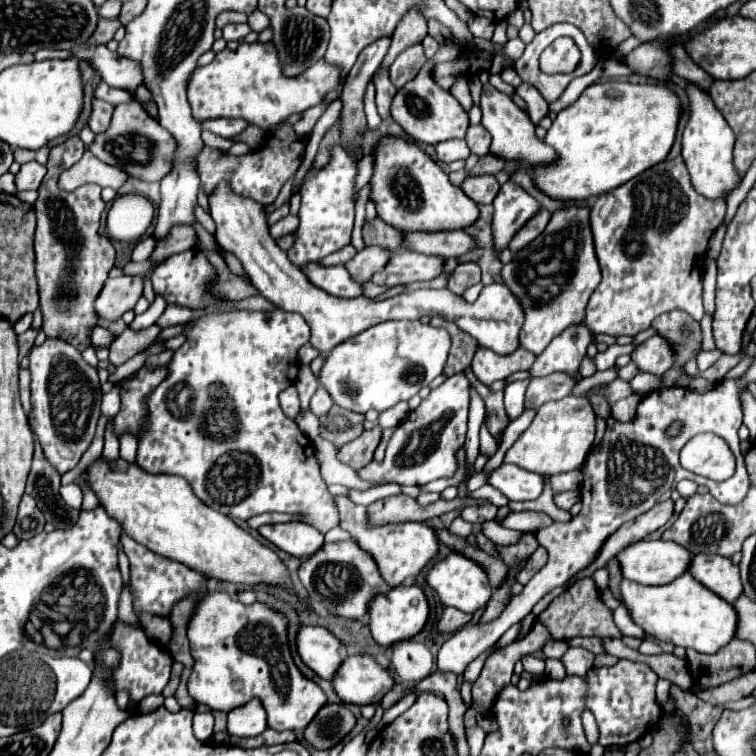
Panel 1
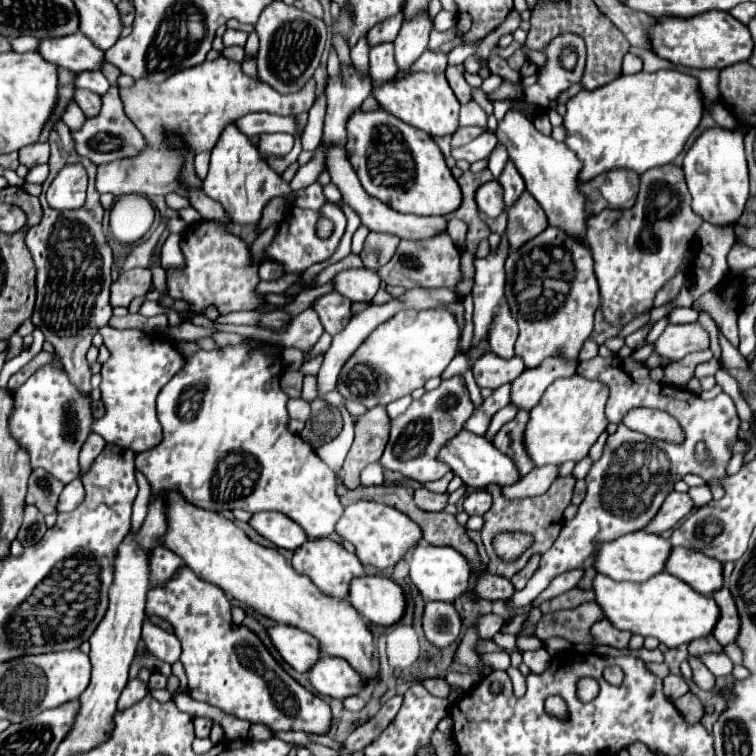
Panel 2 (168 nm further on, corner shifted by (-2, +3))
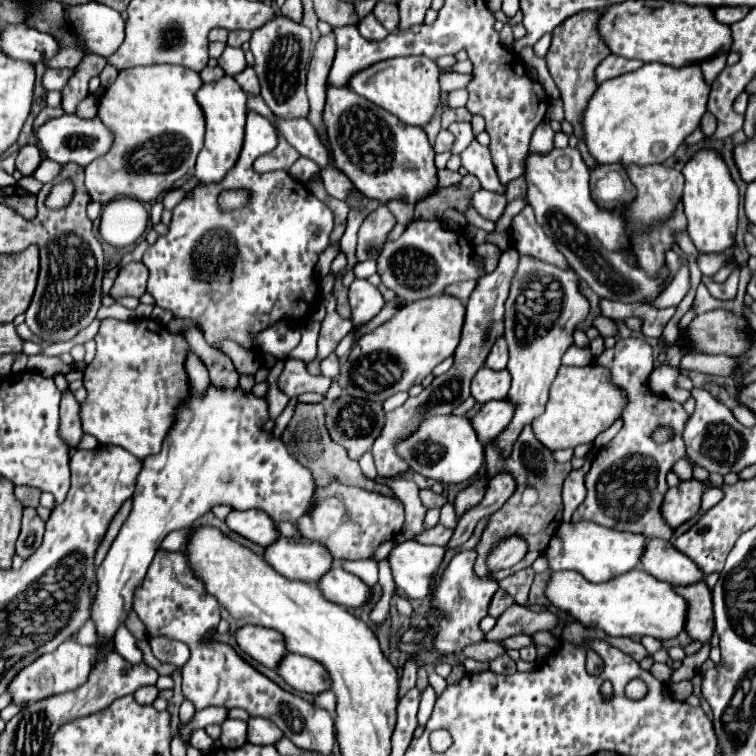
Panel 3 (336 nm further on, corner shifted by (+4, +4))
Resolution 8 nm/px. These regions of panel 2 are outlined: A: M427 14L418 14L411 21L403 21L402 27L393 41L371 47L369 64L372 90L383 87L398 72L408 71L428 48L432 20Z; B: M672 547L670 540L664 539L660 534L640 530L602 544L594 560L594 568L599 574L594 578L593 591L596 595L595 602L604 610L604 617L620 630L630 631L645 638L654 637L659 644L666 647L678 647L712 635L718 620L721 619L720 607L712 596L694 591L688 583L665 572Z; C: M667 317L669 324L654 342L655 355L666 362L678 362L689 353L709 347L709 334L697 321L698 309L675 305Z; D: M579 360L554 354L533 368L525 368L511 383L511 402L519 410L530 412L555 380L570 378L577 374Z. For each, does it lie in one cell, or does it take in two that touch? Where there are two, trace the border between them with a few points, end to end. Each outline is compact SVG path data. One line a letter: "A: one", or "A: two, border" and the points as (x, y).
A: two, border (393, 44), (394, 62), (399, 71)
B: two, border (664, 572), (655, 574), (641, 582), (614, 580), (603, 573), (599, 574)
C: two, border (697, 322), (683, 324), (669, 324)
D: one

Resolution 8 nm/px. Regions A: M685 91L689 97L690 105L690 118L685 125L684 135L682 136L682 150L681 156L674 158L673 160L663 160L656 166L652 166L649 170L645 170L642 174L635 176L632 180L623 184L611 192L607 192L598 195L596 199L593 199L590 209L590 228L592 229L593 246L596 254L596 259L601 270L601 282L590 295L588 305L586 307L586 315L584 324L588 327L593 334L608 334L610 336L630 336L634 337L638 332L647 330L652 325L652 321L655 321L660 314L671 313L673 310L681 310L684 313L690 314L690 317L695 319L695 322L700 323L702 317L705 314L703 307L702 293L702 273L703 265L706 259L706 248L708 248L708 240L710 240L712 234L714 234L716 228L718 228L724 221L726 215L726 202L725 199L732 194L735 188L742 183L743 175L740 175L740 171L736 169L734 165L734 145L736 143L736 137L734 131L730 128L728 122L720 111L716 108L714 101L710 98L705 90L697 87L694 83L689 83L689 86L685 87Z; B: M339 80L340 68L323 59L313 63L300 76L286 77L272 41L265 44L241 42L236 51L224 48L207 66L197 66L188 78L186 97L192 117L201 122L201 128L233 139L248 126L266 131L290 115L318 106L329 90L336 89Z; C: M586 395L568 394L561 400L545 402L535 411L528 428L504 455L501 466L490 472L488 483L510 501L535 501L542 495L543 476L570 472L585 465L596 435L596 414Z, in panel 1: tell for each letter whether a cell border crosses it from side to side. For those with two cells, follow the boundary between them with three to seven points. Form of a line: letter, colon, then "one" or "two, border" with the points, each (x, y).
A: two, border (680, 157), (683, 159), (690, 183), (697, 193), (709, 199), (724, 200)
B: two, border (201, 123), (215, 118), (242, 117), (250, 125)
C: two, border (503, 463), (513, 463), (538, 473), (542, 477)

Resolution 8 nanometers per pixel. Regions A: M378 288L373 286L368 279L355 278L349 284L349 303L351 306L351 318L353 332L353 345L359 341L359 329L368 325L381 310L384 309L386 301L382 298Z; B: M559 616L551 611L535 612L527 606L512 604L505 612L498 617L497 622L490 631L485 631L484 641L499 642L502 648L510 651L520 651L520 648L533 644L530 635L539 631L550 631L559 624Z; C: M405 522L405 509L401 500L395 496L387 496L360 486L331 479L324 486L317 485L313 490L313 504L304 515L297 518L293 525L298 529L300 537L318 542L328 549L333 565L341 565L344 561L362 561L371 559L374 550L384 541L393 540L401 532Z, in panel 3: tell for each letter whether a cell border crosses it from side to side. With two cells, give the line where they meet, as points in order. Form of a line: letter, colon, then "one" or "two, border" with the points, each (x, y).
A: one
B: two, border (529, 635), (515, 634), (498, 641)
C: one

